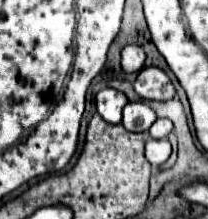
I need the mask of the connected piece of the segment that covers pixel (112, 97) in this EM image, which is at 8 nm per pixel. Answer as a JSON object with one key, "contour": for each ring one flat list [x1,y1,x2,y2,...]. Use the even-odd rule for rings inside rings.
{"contour":[[103,89,97,93,97,111,99,115,109,121,109,123,121,123,121,111,127,105,127,97,125,93,117,91,117,89]]}

